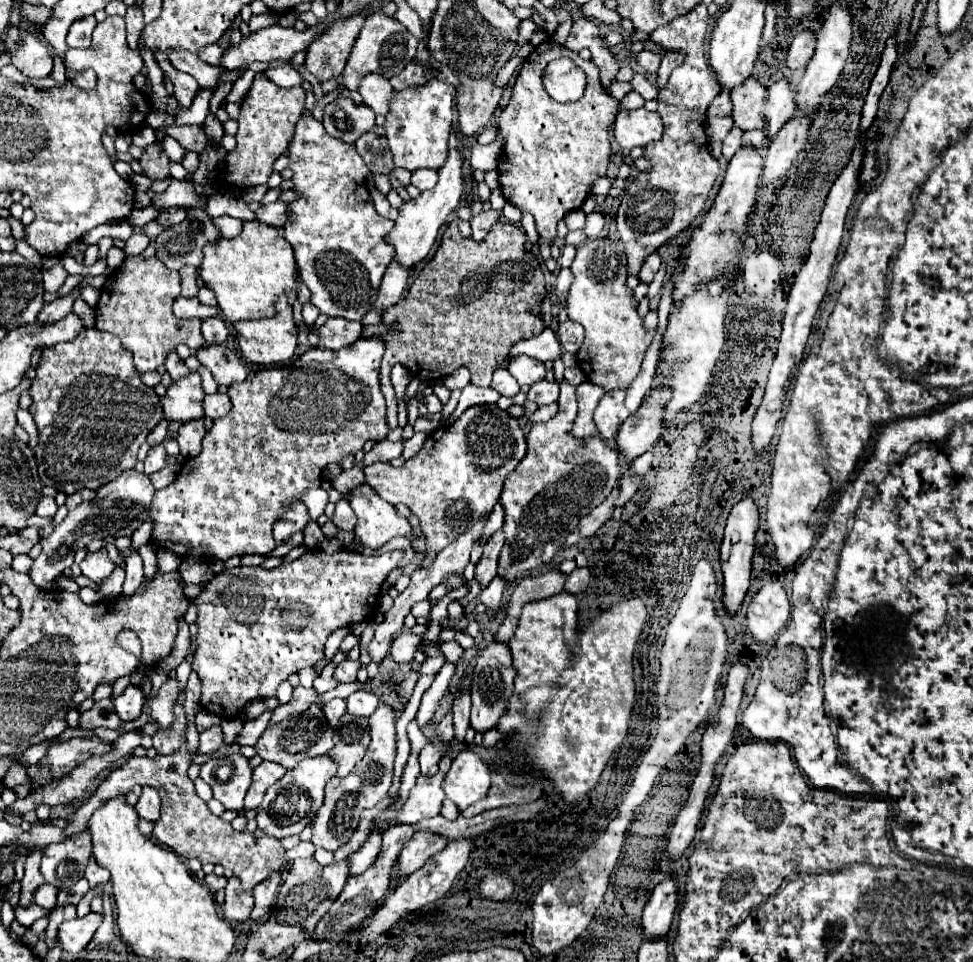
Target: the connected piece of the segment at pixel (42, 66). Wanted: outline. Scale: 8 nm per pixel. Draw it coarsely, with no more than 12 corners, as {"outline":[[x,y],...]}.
{"outline":[[21,18],[5,32],[11,64],[29,78],[45,78],[53,56],[41,24]]}

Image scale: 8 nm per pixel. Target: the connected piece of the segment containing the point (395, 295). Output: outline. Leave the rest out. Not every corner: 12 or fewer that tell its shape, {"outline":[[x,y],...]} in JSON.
{"outline":[[391,262],[385,270],[375,308],[397,304],[413,268]]}

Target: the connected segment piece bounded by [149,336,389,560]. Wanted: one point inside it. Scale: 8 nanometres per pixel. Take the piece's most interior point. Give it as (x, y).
(287, 423)

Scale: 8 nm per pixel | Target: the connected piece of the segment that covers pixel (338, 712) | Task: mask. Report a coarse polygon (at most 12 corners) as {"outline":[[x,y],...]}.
{"outline":[[333,698],[323,704],[329,726],[335,728],[345,714],[345,700]]}

